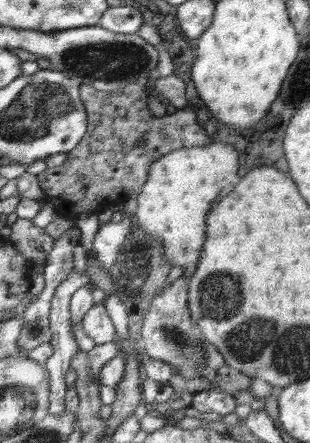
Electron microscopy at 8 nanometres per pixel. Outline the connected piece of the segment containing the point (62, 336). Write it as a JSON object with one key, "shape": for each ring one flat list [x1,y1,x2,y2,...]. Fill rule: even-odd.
{"shape":[[72,270,60,285,56,287,56,293,52,297,52,307,49,312,49,326,52,330,50,345,53,347,53,353,43,365,49,371,50,393,52,394,52,403,49,405,48,413,50,415,60,415,65,410,65,393,67,386,65,384,65,375,71,368,71,361,74,355,78,353,79,347,76,343,74,333,72,332,69,304,72,295,86,286,90,281,86,273]]}

